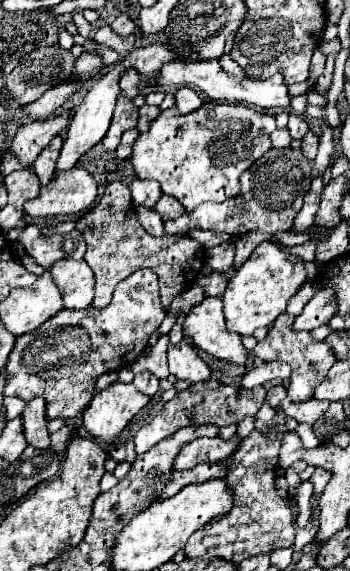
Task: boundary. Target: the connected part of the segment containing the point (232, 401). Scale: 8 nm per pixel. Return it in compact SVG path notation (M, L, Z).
M212 381L188 387L186 391L178 393L174 399L170 399L170 403L166 403L166 409L162 413L158 413L146 427L142 427L136 433L136 437L134 437L136 453L148 451L152 445L156 445L164 437L172 435L174 431L178 431L180 427L186 427L186 425L226 427L226 425L238 423L236 435L244 439L254 431L254 415L258 413L258 409L264 403L264 393L266 393L266 389L262 385L254 387L254 389L244 389L244 387L230 387L230 385L224 385L224 383L212 385Z

